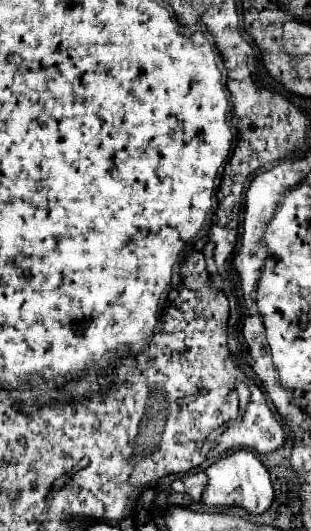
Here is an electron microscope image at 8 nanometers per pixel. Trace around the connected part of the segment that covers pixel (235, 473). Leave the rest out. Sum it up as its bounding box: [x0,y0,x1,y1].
[203,451,273,513]

